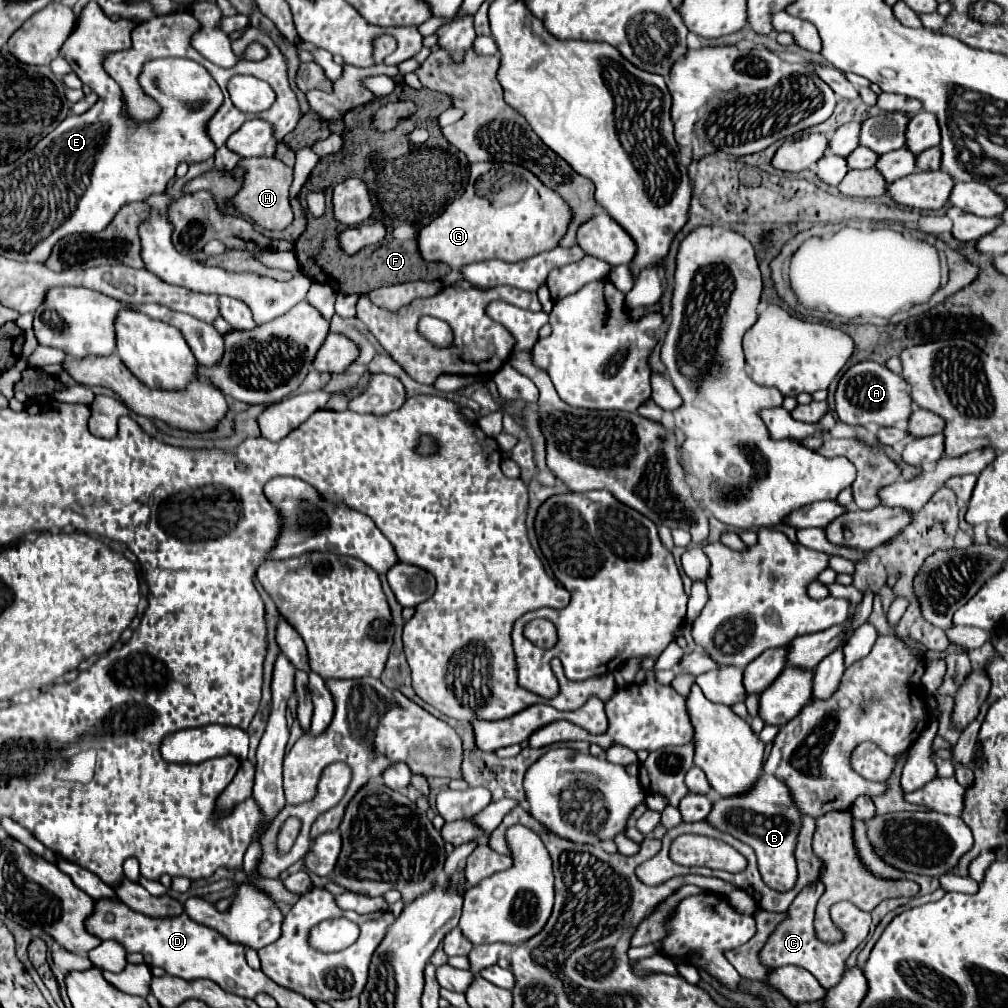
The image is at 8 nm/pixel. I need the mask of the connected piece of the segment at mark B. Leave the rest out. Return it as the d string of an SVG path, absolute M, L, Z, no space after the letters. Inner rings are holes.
M761 774L751 792L737 798L719 798L717 802L713 802L713 810L707 816L707 822L749 844L757 854L759 874L763 882L777 892L787 892L797 882L797 864L793 850L797 846L797 830L801 830L801 818L803 814L797 810L797 804L793 804L789 788L779 782L779 778Z

